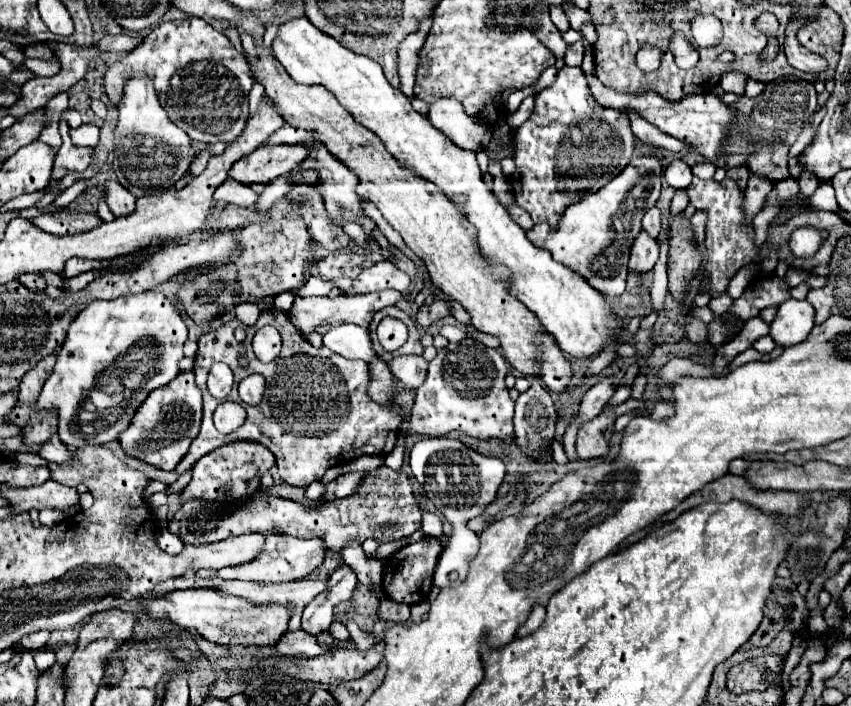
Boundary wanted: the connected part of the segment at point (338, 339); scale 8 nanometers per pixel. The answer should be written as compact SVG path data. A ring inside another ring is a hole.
M340 324L336 328L330 328L324 334L324 346L344 358L354 358L364 362L372 362L372 358L378 358L372 348L368 328L356 324Z

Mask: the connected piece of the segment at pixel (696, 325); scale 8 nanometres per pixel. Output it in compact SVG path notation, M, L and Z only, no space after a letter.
M686 318L686 336L694 344L706 342L706 336L708 336L706 324L702 320L696 320L696 318Z

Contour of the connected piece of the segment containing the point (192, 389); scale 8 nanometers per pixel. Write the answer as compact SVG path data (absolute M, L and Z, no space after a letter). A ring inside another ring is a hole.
M192 372L178 374L168 386L156 388L136 412L130 428L120 434L126 454L140 458L156 468L174 470L186 456L192 440L196 438L202 422L202 390L194 382Z

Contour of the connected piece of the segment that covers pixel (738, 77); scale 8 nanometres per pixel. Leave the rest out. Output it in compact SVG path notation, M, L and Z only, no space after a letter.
M728 72L724 74L724 78L720 80L720 86L724 88L724 92L732 92L736 96L744 96L744 84L746 84L746 76L740 72Z

